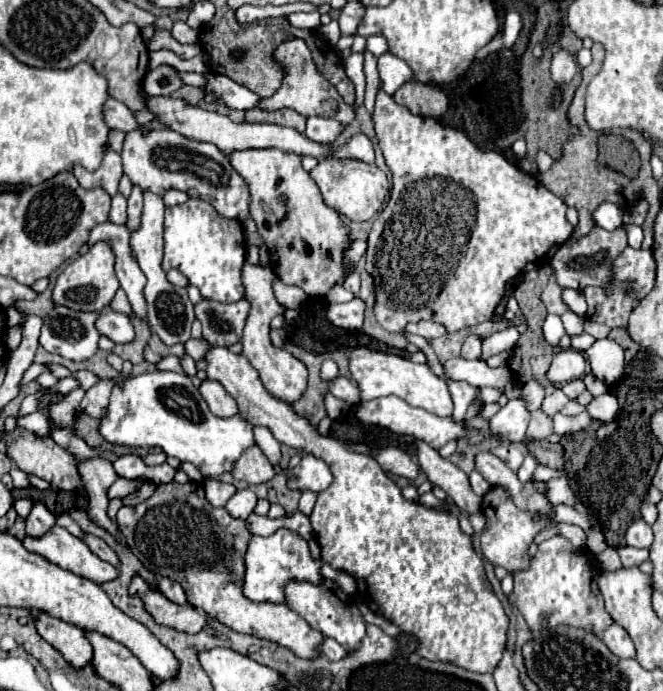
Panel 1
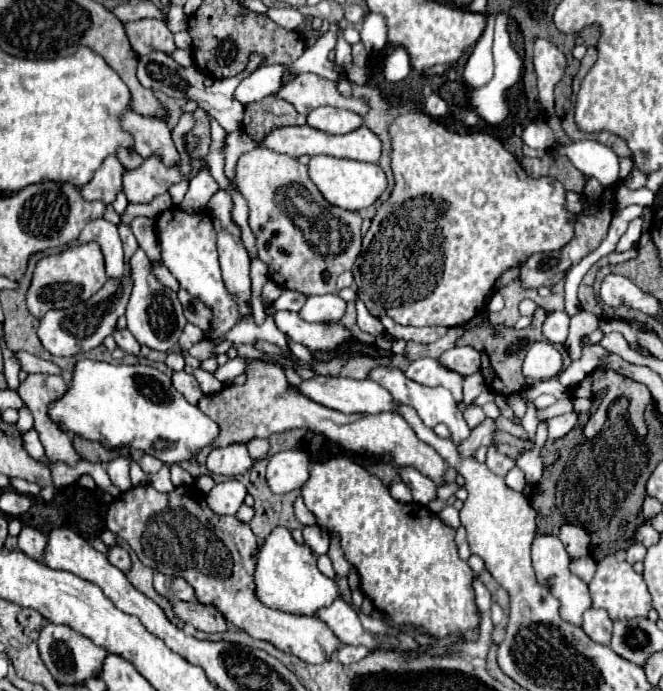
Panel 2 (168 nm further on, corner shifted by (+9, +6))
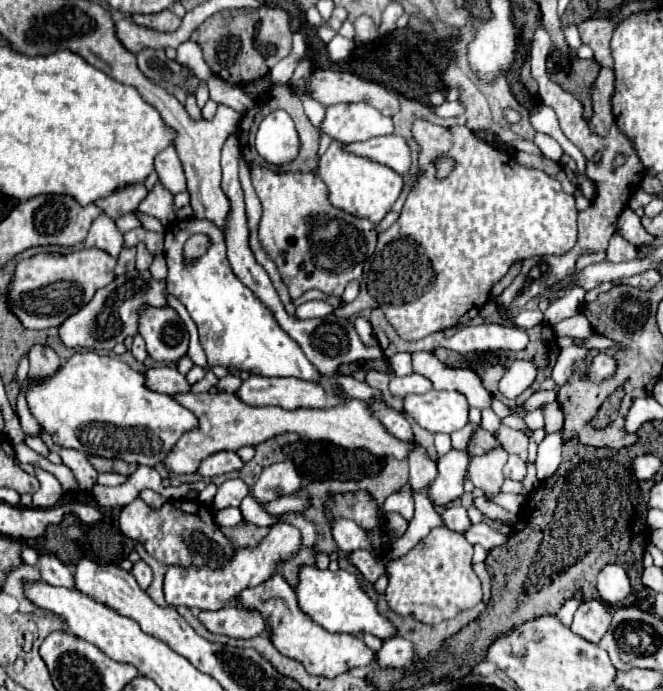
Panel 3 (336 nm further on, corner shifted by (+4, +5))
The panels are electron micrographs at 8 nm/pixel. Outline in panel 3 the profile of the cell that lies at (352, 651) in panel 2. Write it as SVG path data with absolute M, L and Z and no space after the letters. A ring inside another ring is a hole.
M389 638L389 642L383 642L383 646L375 652L379 668L407 668L417 662L417 654L413 650L413 644L405 638Z

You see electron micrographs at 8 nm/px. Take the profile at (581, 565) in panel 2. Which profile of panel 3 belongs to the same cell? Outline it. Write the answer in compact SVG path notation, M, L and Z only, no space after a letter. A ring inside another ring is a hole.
M587 600L575 612L571 630L593 644L599 644L605 636L605 630L609 630L609 622L611 612L601 600Z

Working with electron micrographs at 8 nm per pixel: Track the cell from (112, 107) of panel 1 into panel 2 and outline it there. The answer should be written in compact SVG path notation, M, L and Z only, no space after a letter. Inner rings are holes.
M128 111L122 125L134 137L134 151L144 159L156 155L166 167L174 167L180 161L178 149L164 121L152 121L150 117L140 117L138 113Z

